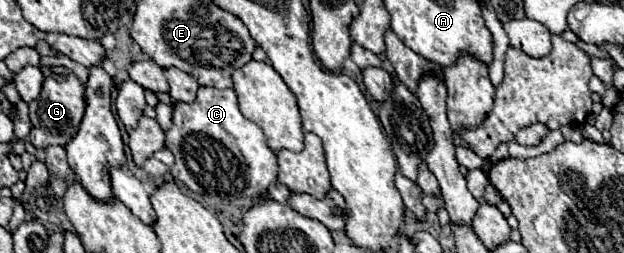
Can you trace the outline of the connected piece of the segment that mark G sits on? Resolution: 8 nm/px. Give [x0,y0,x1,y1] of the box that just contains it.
[29,74,85,148]

